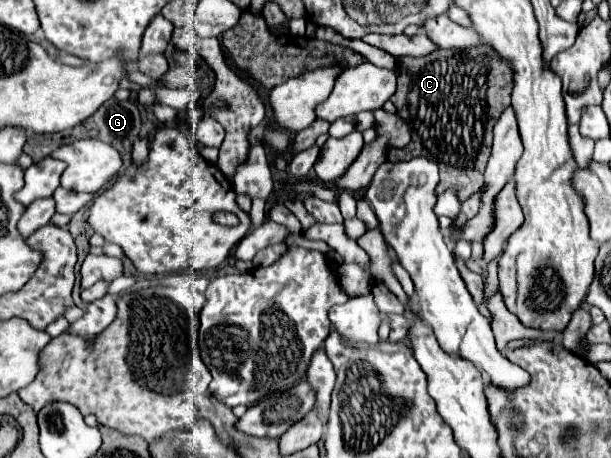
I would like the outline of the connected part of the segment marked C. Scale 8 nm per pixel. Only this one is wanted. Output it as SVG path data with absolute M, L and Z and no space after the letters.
M477 45L465 51L437 49L433 51L433 55L425 55L421 59L401 57L399 75L397 75L397 91L393 93L391 101L397 107L397 115L411 129L411 143L403 149L389 147L387 159L391 163L409 161L411 157L433 159L439 167L439 177L441 177L437 185L437 193L443 193L445 189L455 187L459 189L461 201L469 199L485 183L483 173L489 159L489 151L491 151L493 125L503 113L503 109L511 105L511 91L513 91L513 69L509 67L509 63L505 63L505 59L497 55L497 51L493 51L493 47Z

